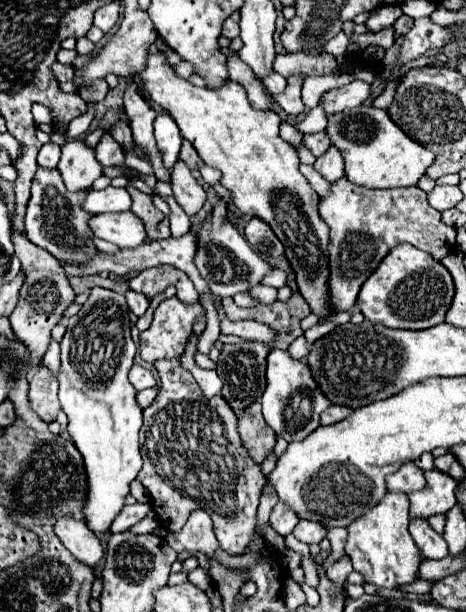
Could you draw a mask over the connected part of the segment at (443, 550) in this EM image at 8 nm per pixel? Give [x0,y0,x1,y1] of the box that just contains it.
[410,519,448,559]

